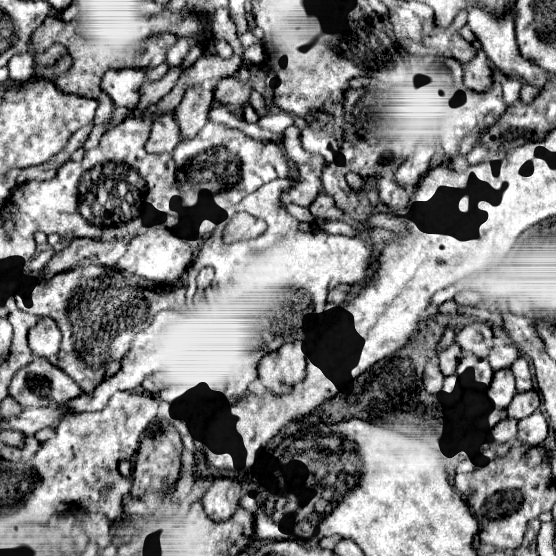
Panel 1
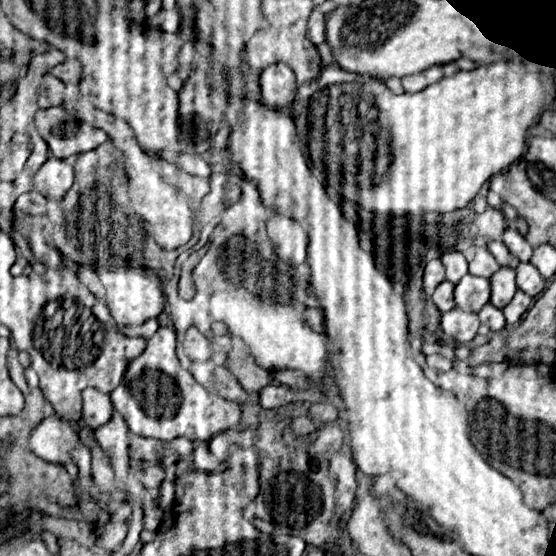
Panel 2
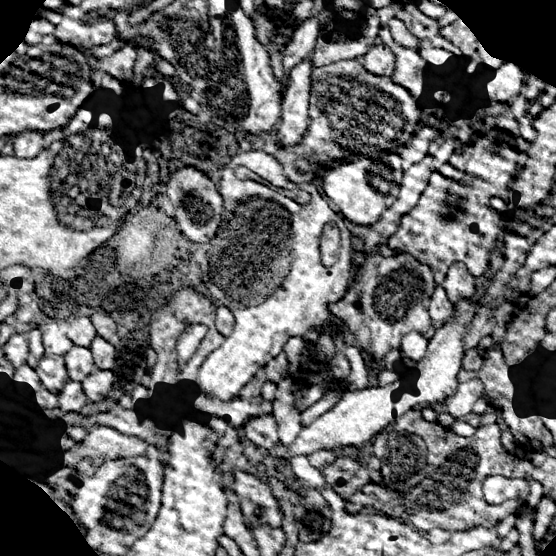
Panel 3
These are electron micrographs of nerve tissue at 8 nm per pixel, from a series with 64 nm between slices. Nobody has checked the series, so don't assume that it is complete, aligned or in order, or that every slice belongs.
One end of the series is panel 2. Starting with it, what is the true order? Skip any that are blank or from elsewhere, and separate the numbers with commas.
2, 1, 3

